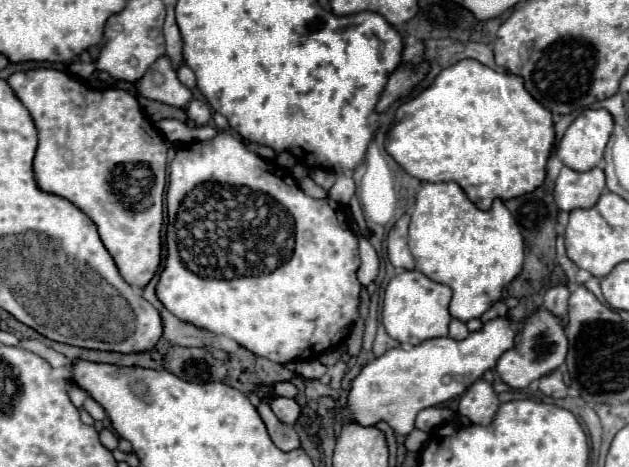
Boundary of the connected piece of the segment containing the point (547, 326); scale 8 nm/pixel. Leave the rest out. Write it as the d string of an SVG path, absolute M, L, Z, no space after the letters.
M537 309L531 317L517 323L515 345L513 345L513 349L509 349L501 355L495 369L507 385L511 385L515 389L523 389L531 381L541 379L541 377L553 373L555 369L559 369L559 365L565 363L567 349L569 349L569 341L567 341L567 335L565 335L563 317L553 315L547 309Z

